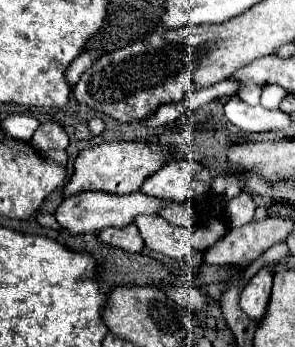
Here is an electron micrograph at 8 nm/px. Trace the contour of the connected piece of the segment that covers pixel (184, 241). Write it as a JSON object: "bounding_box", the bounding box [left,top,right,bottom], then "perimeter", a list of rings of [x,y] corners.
{"bounding_box":[135,215,193,261],"perimeter":[[[139,215],[135,219],[145,247],[157,251],[175,261],[187,261],[191,257],[191,235],[193,229],[175,227],[159,215]]]}

